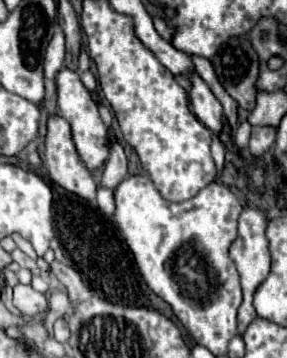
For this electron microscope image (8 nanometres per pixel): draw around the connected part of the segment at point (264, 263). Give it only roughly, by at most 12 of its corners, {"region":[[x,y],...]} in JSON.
{"region":[[246,206],[230,256],[244,302],[238,332],[256,320],[252,294],[270,272],[266,216]]}

